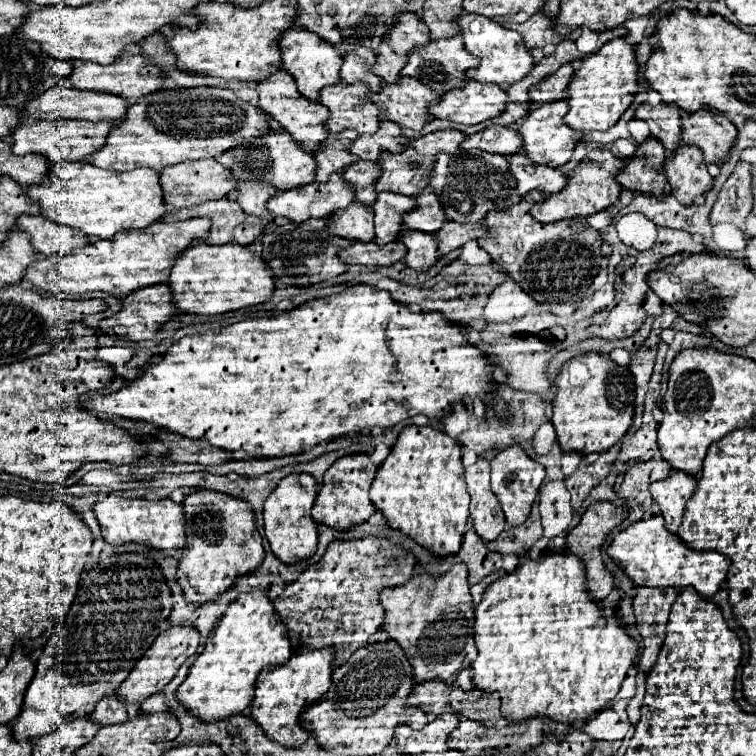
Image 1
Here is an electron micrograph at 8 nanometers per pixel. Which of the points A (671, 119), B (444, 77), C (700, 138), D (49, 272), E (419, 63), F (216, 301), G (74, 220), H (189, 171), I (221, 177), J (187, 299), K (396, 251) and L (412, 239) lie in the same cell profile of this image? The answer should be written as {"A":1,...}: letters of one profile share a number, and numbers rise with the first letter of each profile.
{"A":1,"B":2,"C":3,"D":4,"E":2,"F":5,"G":6,"H":7,"I":7,"J":5,"K":8,"L":9}

